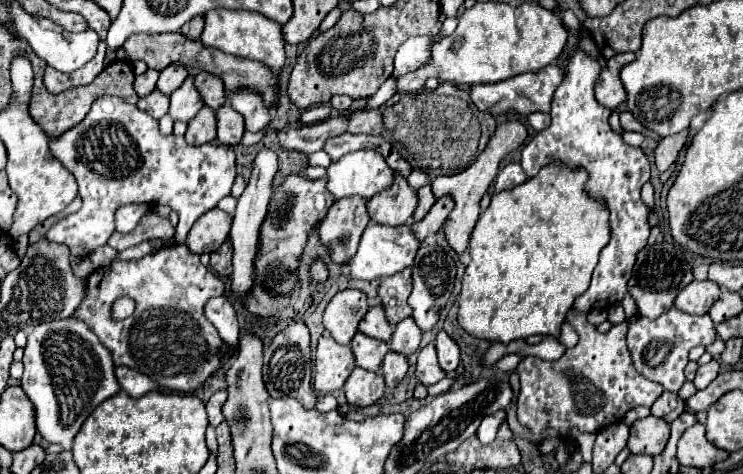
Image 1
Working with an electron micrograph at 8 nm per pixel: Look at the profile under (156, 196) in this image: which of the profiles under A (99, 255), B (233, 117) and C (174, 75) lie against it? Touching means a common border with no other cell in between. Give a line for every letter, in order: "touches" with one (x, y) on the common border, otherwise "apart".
A: touches (98, 247)
B: touches (224, 144)
C: apart

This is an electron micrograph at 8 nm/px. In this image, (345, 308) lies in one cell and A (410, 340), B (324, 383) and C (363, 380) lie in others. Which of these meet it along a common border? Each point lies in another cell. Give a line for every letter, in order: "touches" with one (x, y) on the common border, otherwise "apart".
A: apart
B: touches (336, 340)
C: apart

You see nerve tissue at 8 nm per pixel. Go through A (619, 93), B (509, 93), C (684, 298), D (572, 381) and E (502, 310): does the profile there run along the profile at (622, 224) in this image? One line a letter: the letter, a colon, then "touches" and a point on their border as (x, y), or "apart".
A: touches (594, 93)
B: touches (554, 91)
C: apart
D: touches (579, 311)
E: touches (591, 198)

